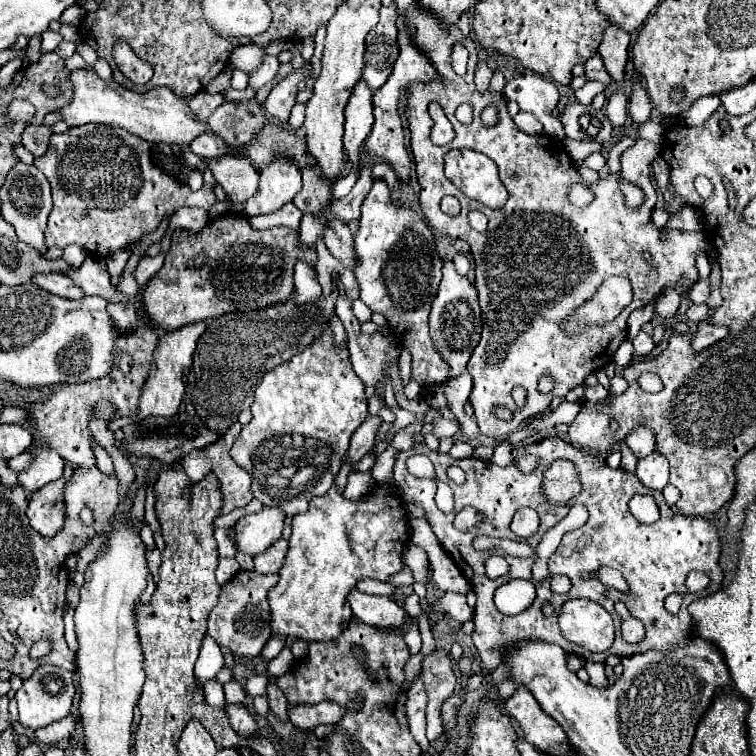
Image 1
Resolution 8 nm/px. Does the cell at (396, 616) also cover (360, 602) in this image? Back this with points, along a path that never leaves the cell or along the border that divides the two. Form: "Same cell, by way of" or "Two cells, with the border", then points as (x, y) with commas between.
Same cell, by way of (378, 602)

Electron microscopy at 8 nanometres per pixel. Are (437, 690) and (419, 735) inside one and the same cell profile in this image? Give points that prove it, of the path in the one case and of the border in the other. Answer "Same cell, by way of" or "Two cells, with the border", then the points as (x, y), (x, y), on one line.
Two cells, with the border (419, 675), (422, 678), (428, 696), (428, 702), (426, 707), (426, 735), (429, 742)

